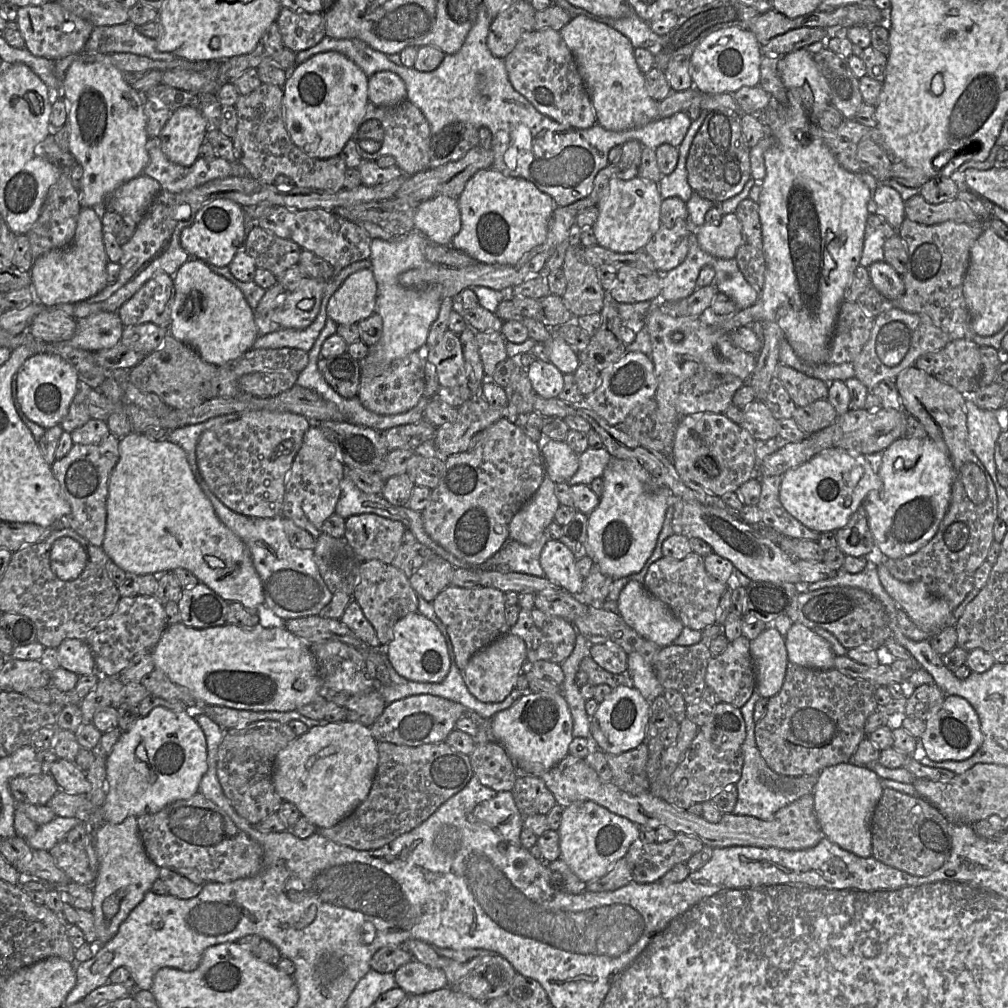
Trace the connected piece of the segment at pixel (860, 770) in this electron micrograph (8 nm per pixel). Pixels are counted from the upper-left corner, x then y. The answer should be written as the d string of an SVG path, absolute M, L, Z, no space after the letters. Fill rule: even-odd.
M841 763L822 770L813 796L815 814L825 838L859 857L872 857L871 820L882 793L880 778L866 767Z

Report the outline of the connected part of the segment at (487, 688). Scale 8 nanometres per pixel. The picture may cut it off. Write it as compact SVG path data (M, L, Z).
M507 632L470 658L463 671L463 679L467 689L477 700L483 703L498 703L514 690L516 679L525 671L526 665L525 642Z

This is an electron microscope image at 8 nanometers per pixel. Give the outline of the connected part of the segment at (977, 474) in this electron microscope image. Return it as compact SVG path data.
M915 366L901 371L895 385L903 410L922 423L928 437L945 442L953 467L953 484L950 504L936 535L914 554L883 563L902 582L923 582L932 595L946 601L954 611L973 590L975 572L986 561L994 541L994 523L998 518L996 489L970 448L964 395Z

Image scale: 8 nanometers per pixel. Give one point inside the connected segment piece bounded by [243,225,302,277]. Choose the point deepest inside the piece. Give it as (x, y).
(270, 252)

